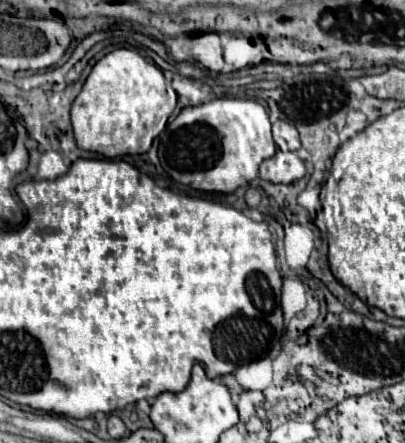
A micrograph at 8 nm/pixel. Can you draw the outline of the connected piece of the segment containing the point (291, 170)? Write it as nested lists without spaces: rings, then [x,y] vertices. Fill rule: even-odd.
[[[277,150],[273,158],[259,166],[259,176],[273,184],[291,184],[305,176],[305,166],[293,152]]]

